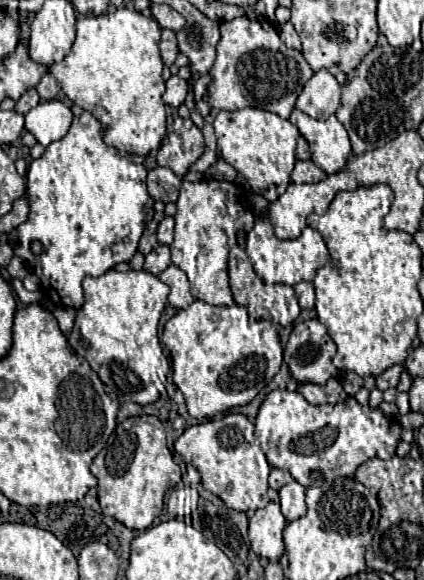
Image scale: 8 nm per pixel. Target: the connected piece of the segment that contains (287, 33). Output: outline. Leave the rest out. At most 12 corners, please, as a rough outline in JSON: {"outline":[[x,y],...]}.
{"outline":[[291,22],[279,28],[289,48],[301,50],[301,38]]}

